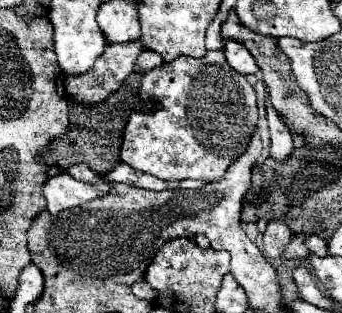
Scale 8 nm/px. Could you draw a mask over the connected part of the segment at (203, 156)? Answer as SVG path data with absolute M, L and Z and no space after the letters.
M223 50L207 52L203 58L179 56L175 62L167 62L145 72L139 86L139 100L149 102L153 108L139 108L129 116L123 132L121 160L135 170L153 174L161 180L219 180L229 164L247 150L251 134L257 130L259 122L255 90L243 74L227 64Z

